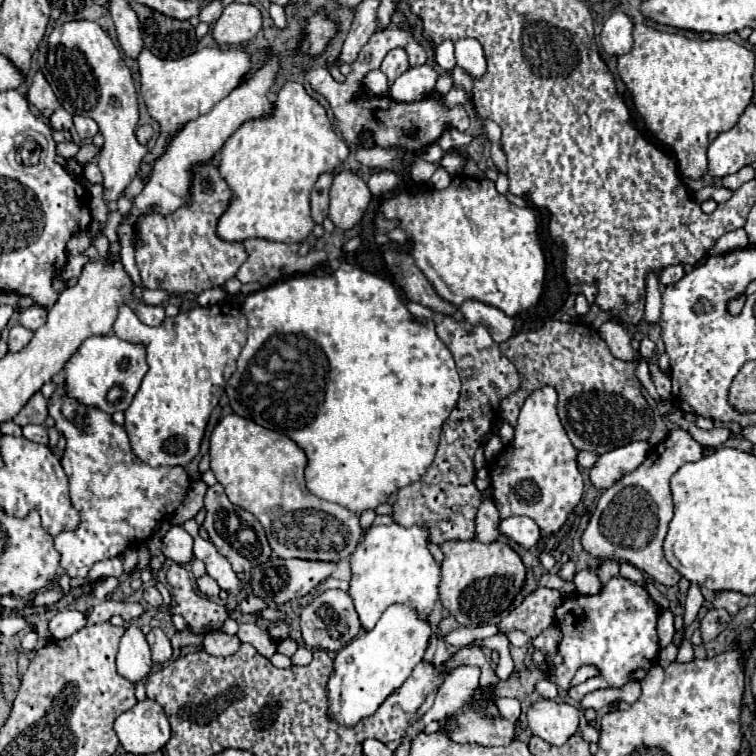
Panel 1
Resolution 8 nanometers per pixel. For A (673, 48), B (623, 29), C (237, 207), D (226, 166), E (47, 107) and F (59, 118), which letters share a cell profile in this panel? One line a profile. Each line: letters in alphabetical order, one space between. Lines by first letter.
A
B
C D
E
F

